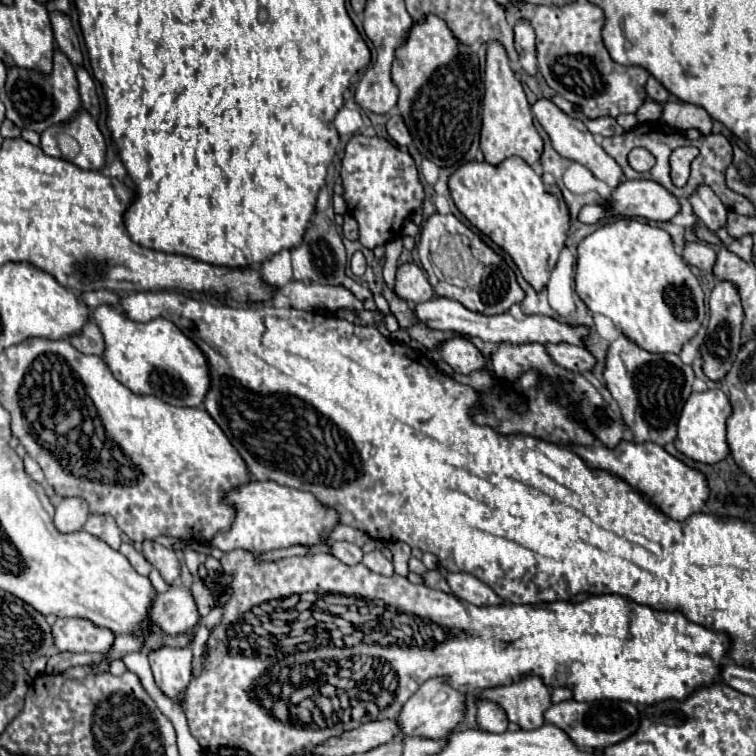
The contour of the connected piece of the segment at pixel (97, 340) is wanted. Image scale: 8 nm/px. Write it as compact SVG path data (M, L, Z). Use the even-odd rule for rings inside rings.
M91 321L87 323L87 327L83 329L81 335L75 335L71 337L71 343L77 351L85 353L85 355L97 355L97 357L103 357L105 353L105 341L101 337L101 331L99 327Z

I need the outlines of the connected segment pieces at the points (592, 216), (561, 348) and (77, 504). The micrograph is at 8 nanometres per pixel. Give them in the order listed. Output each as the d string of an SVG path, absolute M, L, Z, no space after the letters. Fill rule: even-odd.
M585 205L581 209L581 213L579 213L579 221L583 221L583 223L597 223L603 215L605 215L603 207L599 207L599 205Z
M567 343L545 345L545 347L547 347L547 353L555 359L555 363L559 363L569 371L593 371L593 367L597 365L595 355L589 353L585 347L575 347Z
M67 497L55 507L55 529L59 533L81 531L89 517L87 503L79 497Z

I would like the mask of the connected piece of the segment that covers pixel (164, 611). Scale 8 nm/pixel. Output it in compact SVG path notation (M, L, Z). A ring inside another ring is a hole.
M171 585L165 593L157 595L149 611L149 619L171 635L193 629L199 617L201 615L191 589L181 585Z

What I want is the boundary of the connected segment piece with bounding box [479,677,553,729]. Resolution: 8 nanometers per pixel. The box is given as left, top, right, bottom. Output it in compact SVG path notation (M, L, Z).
M527 677L509 687L485 689L479 697L499 703L505 709L507 719L521 729L537 729L537 725L543 725L545 719L541 713L553 705L551 687L545 685L541 677Z

